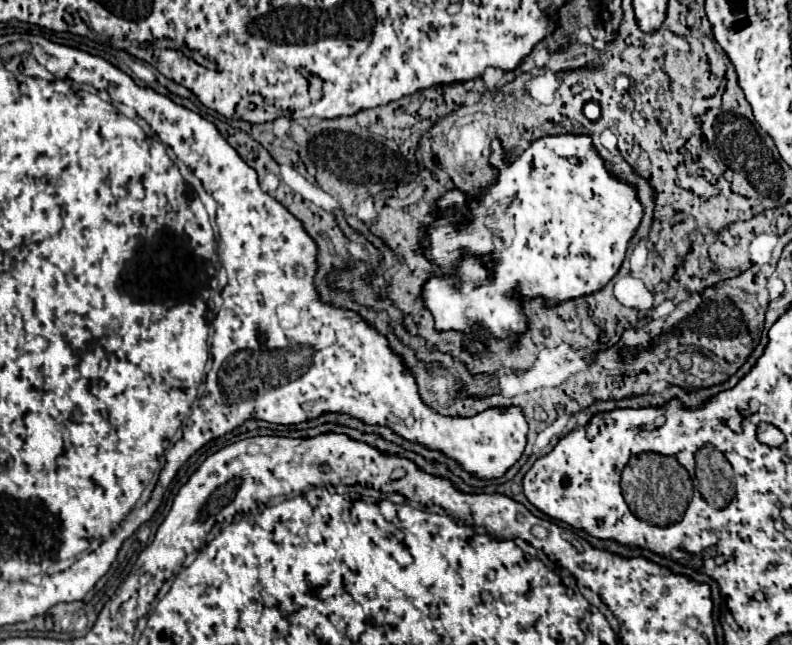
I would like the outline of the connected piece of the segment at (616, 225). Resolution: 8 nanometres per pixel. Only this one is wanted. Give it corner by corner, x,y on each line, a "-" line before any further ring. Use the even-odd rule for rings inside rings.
590,134
542,136
514,160
508,160
502,142
494,138
490,166
496,168
498,174
480,198
454,188
436,202
438,216
426,228
430,246
424,256
440,274
424,282
422,300
424,308
434,316
434,328
440,332
456,330
470,334
484,328
498,340
520,340
528,330
520,298
544,298
546,306
558,306
566,300
602,290
616,276
626,258
628,244
642,222
644,206
638,200
636,186
622,182
606,168
-
450,208
454,214
448,214
-
488,262
494,266
488,268

